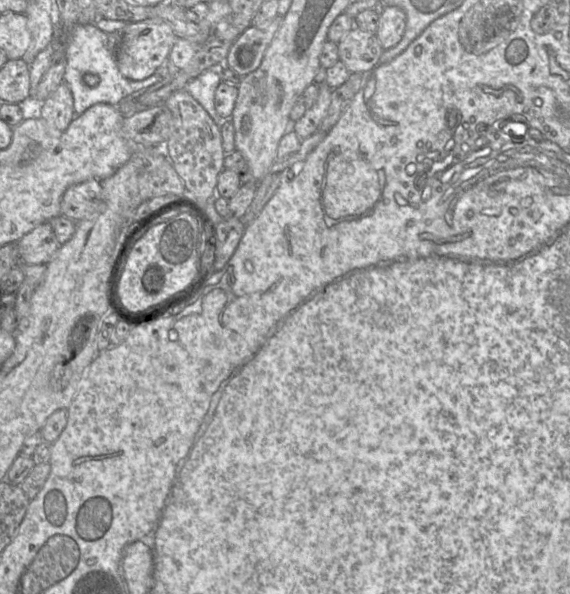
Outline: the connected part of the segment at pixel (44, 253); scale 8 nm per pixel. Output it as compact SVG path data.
M49 222L24 235L17 245L20 260L29 265L47 265L61 246Z

